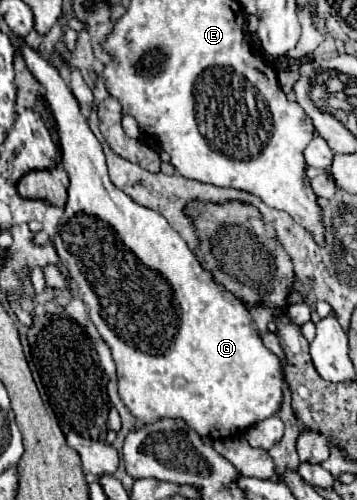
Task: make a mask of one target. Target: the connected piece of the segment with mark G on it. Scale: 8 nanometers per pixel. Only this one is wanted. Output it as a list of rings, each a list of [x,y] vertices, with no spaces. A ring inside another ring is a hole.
[[[18,42],[16,50],[46,92],[44,98],[48,100],[58,126],[62,164],[70,176],[68,202],[54,236],[54,246],[88,308],[92,324],[112,352],[112,360],[118,368],[118,392],[126,408],[142,424],[154,424],[162,418],[178,418],[200,436],[212,440],[244,434],[250,426],[274,416],[282,402],[280,360],[262,344],[248,308],[232,292],[226,292],[226,288],[214,282],[210,272],[198,264],[182,236],[170,228],[162,214],[136,204],[110,182],[102,146],[56,66],[24,42]],[[164,258],[178,258],[178,264],[166,268],[166,276],[180,306],[180,324],[164,324]]]

